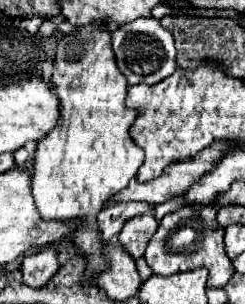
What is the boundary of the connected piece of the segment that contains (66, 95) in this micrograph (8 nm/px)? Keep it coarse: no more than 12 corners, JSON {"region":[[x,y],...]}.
{"region":[[105,21],[59,37],[61,117],[37,143],[43,219],[85,215],[85,277],[107,267],[95,217],[129,185],[129,135]]}

